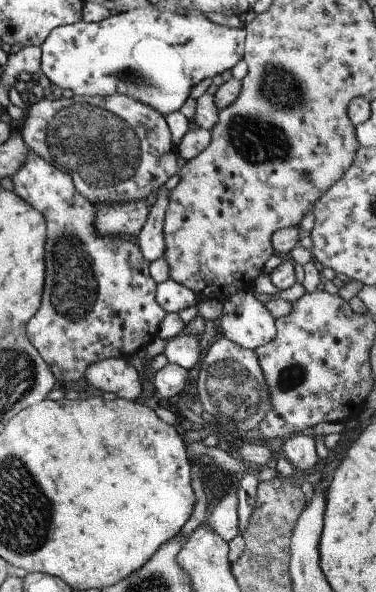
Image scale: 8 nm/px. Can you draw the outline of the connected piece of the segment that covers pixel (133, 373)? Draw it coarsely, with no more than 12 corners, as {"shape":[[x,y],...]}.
{"shape":[[122,357],[89,364],[82,380],[127,401],[143,388]]}

